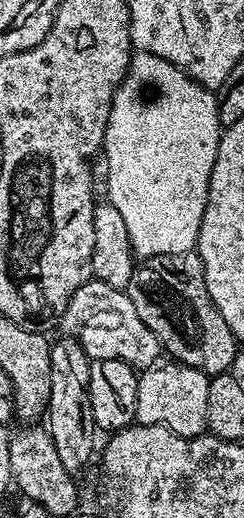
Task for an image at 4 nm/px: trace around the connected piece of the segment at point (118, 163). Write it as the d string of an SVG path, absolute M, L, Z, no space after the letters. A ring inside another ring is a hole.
M140 50L132 54L127 76L111 102L101 155L107 158L106 198L125 220L131 250L140 260L196 250L220 134L219 100L212 88L202 87L165 57Z

